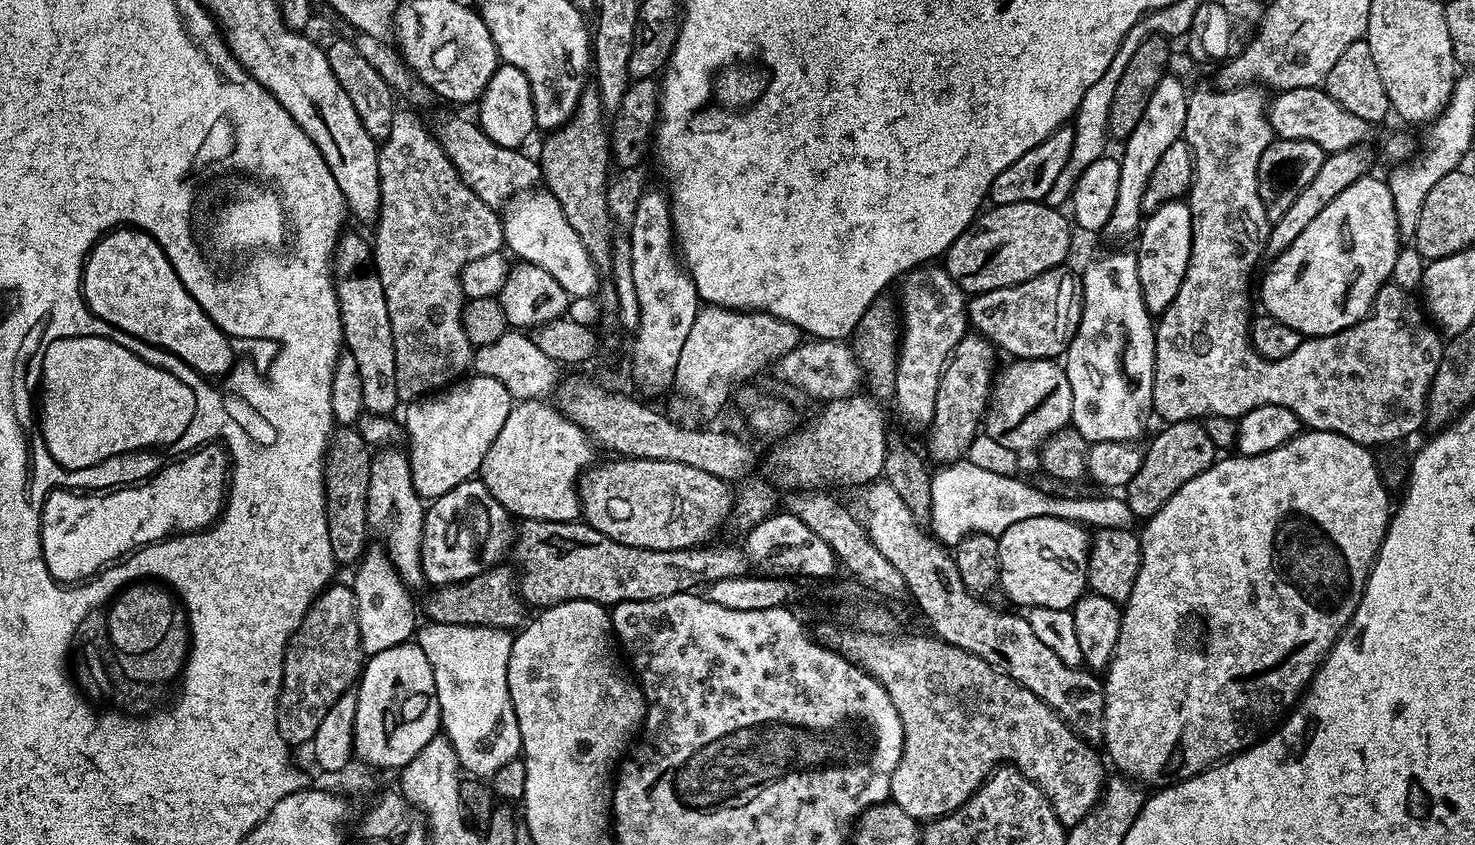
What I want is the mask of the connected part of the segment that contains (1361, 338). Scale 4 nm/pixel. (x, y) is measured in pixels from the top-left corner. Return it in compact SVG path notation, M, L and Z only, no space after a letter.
M1253 83L1245 84L1238 88L1224 88L1217 90L1215 87L1204 88L1201 92L1193 91L1188 97L1188 109L1186 110L1186 126L1184 127L1183 140L1188 144L1192 152L1192 186L1186 197L1186 203L1192 215L1192 245L1190 246L1190 262L1186 266L1186 278L1182 278L1182 286L1178 286L1178 294L1174 294L1174 302L1164 312L1159 313L1155 321L1156 330L1156 369L1152 379L1152 412L1160 415L1164 422L1173 424L1183 420L1196 420L1210 416L1230 416L1239 418L1245 416L1250 410L1258 406L1286 406L1294 410L1294 414L1300 419L1305 429L1314 432L1333 432L1342 434L1354 442L1365 446L1377 446L1376 444L1392 444L1395 440L1404 440L1412 436L1426 424L1426 409L1428 407L1428 391L1434 382L1434 374L1438 374L1438 362L1442 362L1445 341L1441 333L1430 323L1429 317L1422 311L1417 297L1411 291L1402 289L1401 286L1391 282L1383 284L1378 290L1372 310L1364 319L1359 320L1354 326L1350 326L1341 332L1335 332L1329 336L1314 336L1301 339L1298 350L1290 354L1290 358L1281 360L1268 360L1265 356L1259 356L1252 349L1252 341L1248 338L1250 327L1250 315L1248 316L1248 279L1256 268L1256 263L1266 252L1268 243L1268 229L1270 222L1266 218L1266 210L1262 206L1262 198L1258 190L1258 162L1266 150L1266 146L1272 143L1274 133L1266 111L1266 95L1263 87Z

